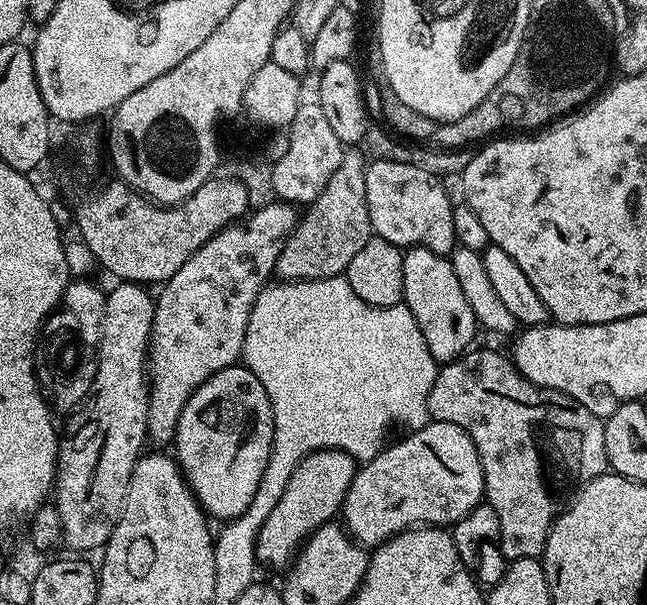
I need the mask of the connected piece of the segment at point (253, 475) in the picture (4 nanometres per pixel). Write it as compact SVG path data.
M233 366L218 370L182 406L182 414L178 418L178 426L174 437L174 459L184 474L184 480L192 490L192 495L200 503L209 517L217 516L220 522L233 520L240 516L254 502L254 494L262 482L262 474L268 465L272 453L274 438L274 414L272 403L262 390L262 382L254 378L249 368Z

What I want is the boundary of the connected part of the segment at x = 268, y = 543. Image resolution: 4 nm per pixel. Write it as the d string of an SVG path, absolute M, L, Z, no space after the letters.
M333 448L310 453L290 474L290 482L286 482L286 490L282 490L282 498L278 498L278 506L270 510L270 518L266 518L262 530L259 531L256 543L256 557L259 563L274 567L287 567L295 557L299 547L321 525L329 523L332 516L341 511L344 499L350 490L350 482L354 482L358 471L358 461L348 452L339 452Z

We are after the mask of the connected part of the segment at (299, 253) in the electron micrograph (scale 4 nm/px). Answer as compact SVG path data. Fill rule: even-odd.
M356 150L345 151L338 170L330 174L330 182L326 182L322 194L303 209L296 229L284 243L275 271L281 281L328 280L347 273L354 254L358 254L374 234L366 202L365 167L366 160Z

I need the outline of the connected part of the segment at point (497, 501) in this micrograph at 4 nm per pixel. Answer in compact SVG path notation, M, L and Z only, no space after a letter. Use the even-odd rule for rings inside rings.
M472 350L463 358L445 363L437 371L428 395L428 414L432 420L462 426L474 442L482 462L484 500L498 514L498 547L511 562L518 558L543 557L548 532L570 497L596 476L609 471L606 458L604 420L594 415L565 392L537 388L521 374L507 355Z

